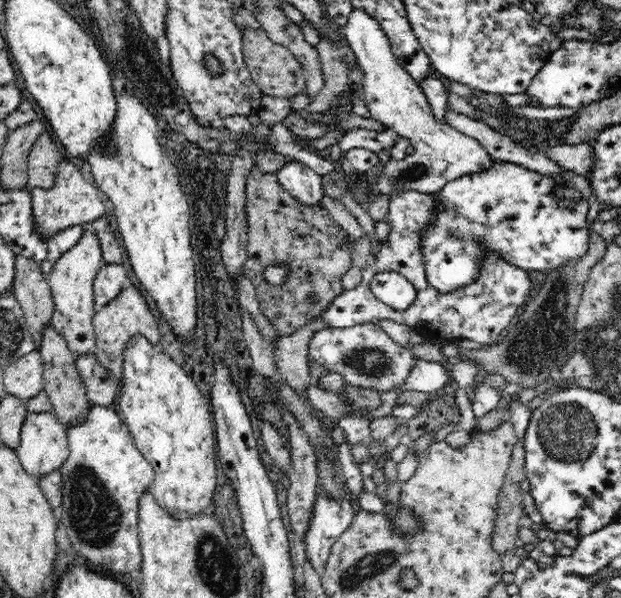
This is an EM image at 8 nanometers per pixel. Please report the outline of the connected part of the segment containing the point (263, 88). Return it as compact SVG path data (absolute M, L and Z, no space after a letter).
M246 28L242 34L244 62L251 72L253 82L262 94L275 98L294 98L304 95L306 77L302 65L287 47L271 41L265 30Z

